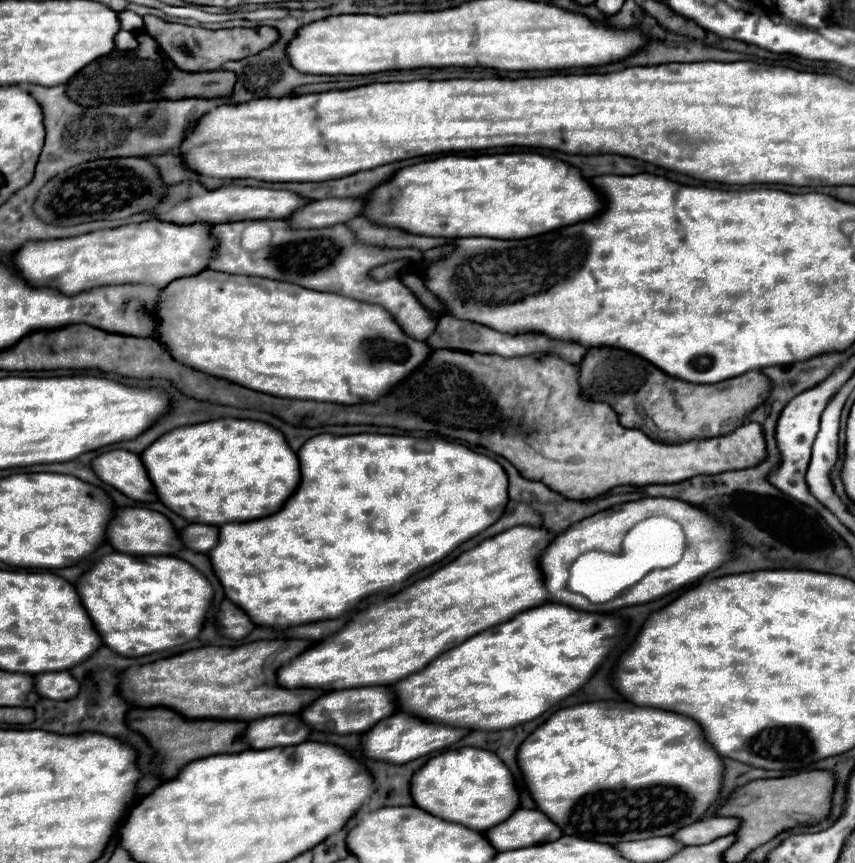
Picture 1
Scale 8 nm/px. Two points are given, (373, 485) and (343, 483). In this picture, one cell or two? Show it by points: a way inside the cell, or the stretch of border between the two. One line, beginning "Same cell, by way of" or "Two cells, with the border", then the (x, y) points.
Same cell, by way of (358, 485)

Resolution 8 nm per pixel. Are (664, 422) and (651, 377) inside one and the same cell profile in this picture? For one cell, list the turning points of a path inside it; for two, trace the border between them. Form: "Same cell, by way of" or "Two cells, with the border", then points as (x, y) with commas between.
Same cell, by way of (665, 408)

